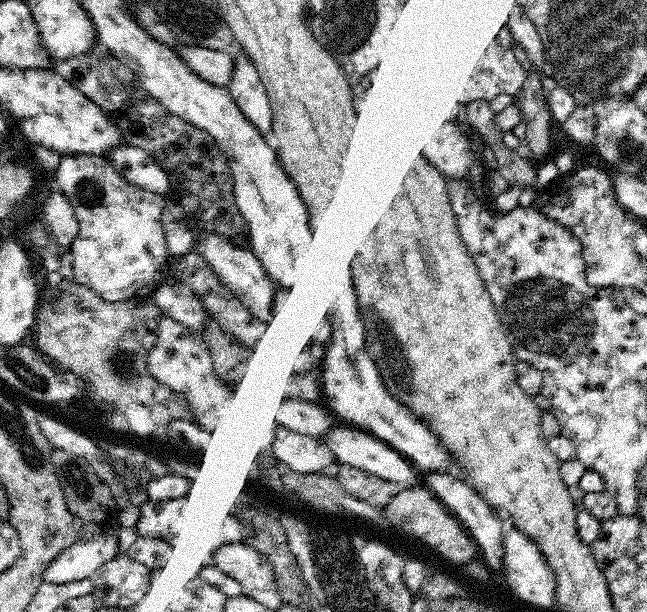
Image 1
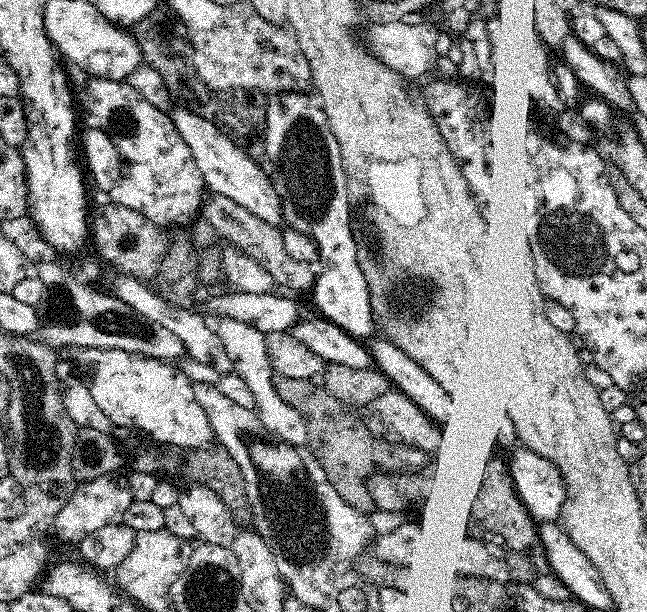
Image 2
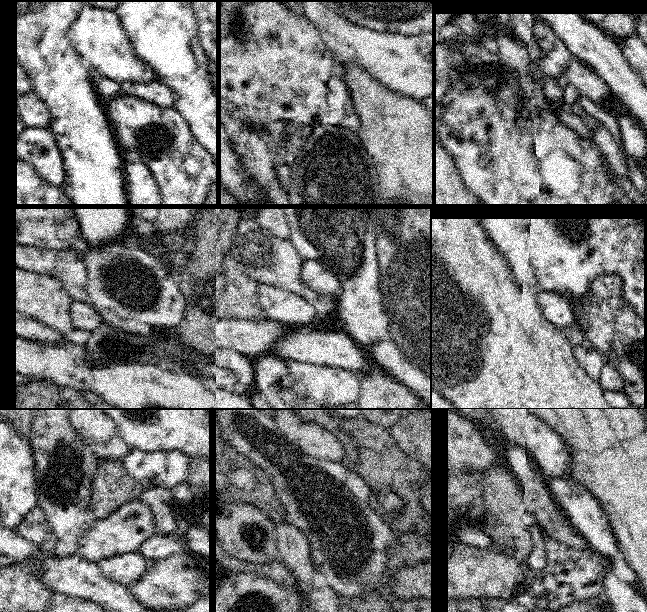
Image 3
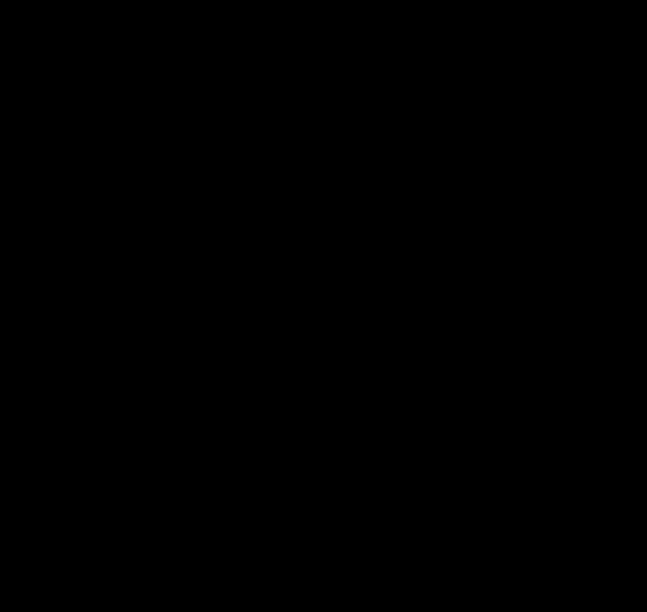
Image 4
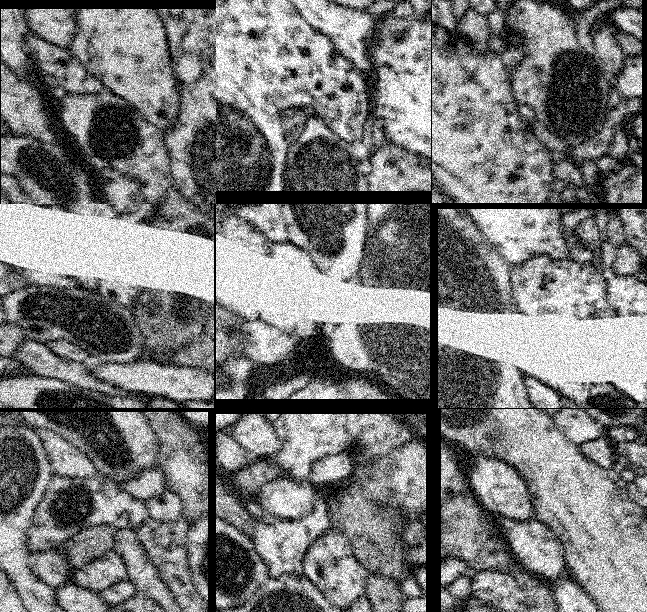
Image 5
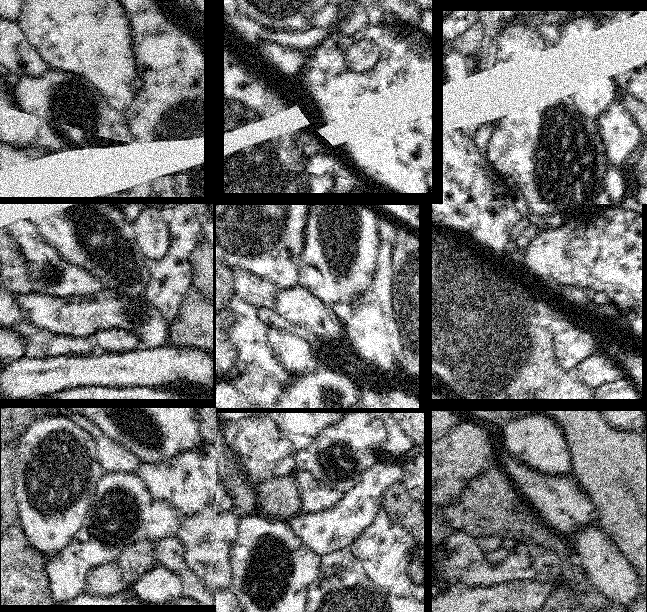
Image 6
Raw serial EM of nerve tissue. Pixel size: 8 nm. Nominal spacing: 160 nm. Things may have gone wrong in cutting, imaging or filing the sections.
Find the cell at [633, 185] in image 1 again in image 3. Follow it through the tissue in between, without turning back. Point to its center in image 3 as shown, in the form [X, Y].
[635, 50]

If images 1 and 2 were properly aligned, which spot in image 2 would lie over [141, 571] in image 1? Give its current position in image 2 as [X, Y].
[136, 533]

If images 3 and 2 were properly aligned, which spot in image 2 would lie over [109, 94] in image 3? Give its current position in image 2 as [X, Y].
[77, 69]

